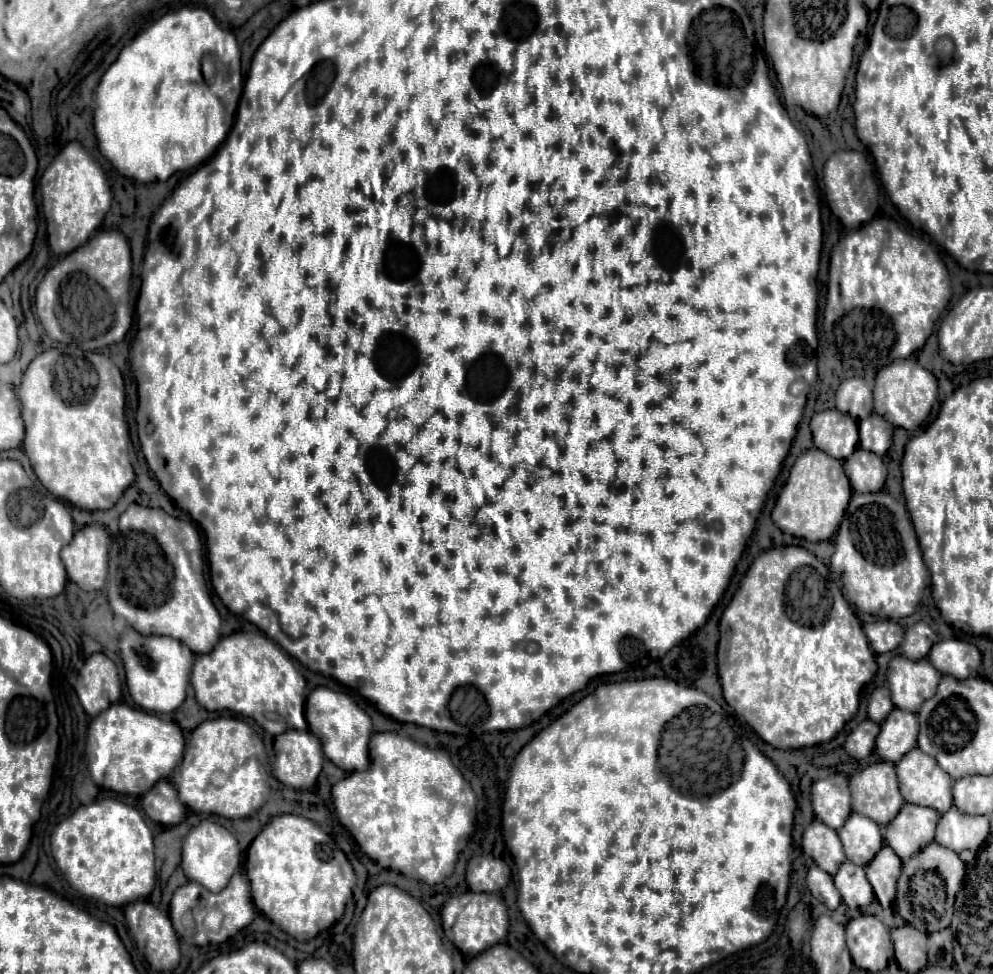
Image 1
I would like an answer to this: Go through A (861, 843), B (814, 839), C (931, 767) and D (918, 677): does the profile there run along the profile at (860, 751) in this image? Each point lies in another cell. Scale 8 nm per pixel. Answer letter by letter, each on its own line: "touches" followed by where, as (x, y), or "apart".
A: apart
B: apart
C: apart
D: apart

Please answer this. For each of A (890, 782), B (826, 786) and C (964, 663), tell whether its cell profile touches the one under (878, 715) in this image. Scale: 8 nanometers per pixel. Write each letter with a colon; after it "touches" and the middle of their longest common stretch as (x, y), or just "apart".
A: apart
B: apart
C: apart

